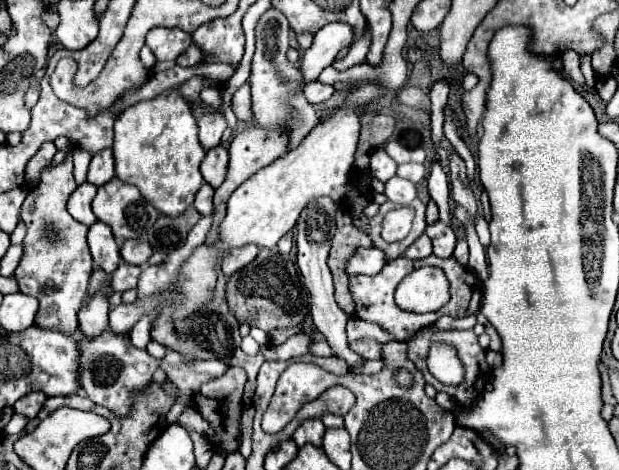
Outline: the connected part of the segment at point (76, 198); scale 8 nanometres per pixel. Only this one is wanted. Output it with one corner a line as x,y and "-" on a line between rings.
83,183
83,185
79,185
79,187
75,189
75,193
69,197
69,203
67,203
69,213
71,213
79,223
83,223
83,225
87,225
87,227
91,227
91,225
97,221
97,217
95,217
93,211
91,211
91,201
93,201
95,193
97,193
97,187
95,187
95,185

